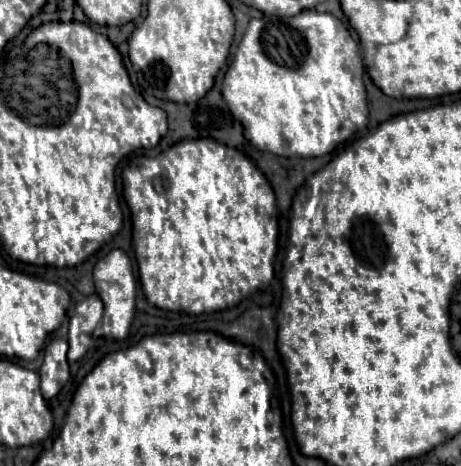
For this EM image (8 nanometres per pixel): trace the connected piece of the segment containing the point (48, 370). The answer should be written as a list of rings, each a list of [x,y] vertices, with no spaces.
[[[58,338],[52,340],[44,350],[44,362],[40,368],[40,380],[42,380],[40,388],[46,400],[54,398],[70,378],[66,352],[68,352],[68,342],[58,340]]]

